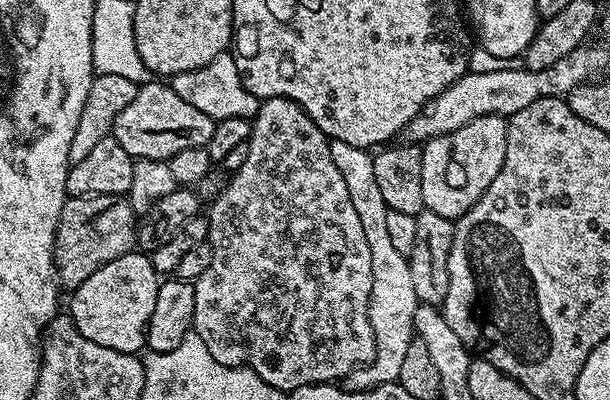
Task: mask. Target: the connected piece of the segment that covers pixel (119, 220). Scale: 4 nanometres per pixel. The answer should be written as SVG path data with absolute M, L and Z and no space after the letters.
M124 195L71 197L65 200L55 233L55 265L59 284L68 291L77 289L104 266L135 248L138 217Z

